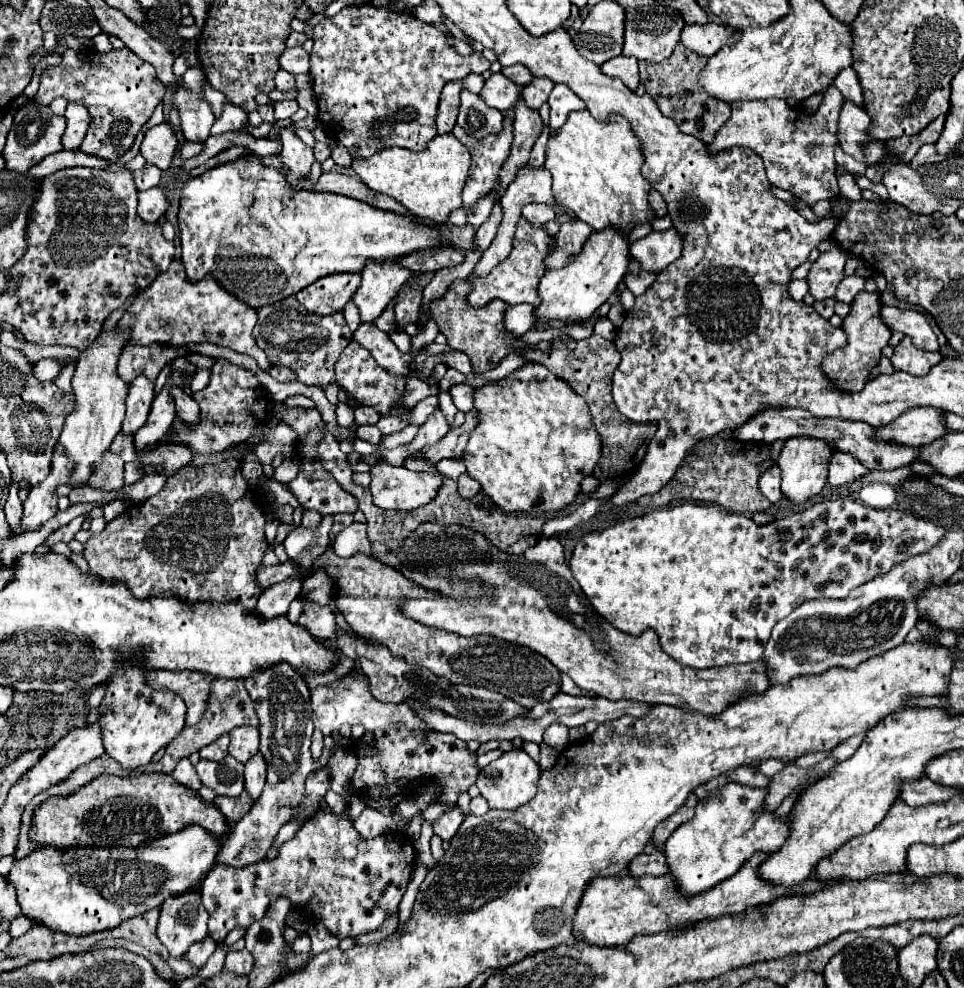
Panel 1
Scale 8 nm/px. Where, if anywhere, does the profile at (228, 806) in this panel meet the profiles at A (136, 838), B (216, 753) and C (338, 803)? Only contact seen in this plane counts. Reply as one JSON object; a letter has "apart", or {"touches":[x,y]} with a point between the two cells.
{"A":{"touches":[221,816]},"B":"apart","C":"apart"}

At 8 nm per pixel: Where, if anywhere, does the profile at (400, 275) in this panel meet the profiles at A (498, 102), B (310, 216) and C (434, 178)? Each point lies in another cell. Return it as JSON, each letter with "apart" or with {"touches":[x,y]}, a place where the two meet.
{"A":"apart","B":{"touches":[376,260]},"C":"apart"}

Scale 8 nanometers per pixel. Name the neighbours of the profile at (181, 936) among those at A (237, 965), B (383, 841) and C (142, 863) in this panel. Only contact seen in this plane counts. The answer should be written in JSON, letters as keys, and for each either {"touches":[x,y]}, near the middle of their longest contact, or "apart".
{"A":"apart","B":{"touches":[206,911]},"C":{"touches":[177,896]}}

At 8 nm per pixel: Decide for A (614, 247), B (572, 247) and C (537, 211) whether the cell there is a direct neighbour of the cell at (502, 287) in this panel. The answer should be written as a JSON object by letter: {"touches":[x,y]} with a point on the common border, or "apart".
{"A":{"touches":[537,289]},"B":{"touches":[548,253]},"C":{"touches":[530,222]}}

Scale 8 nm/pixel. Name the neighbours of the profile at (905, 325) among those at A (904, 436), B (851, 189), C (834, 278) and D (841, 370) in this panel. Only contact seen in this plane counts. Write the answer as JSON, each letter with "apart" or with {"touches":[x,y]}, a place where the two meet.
{"A":"apart","B":"apart","C":"apart","D":{"touches":[883,320]}}

